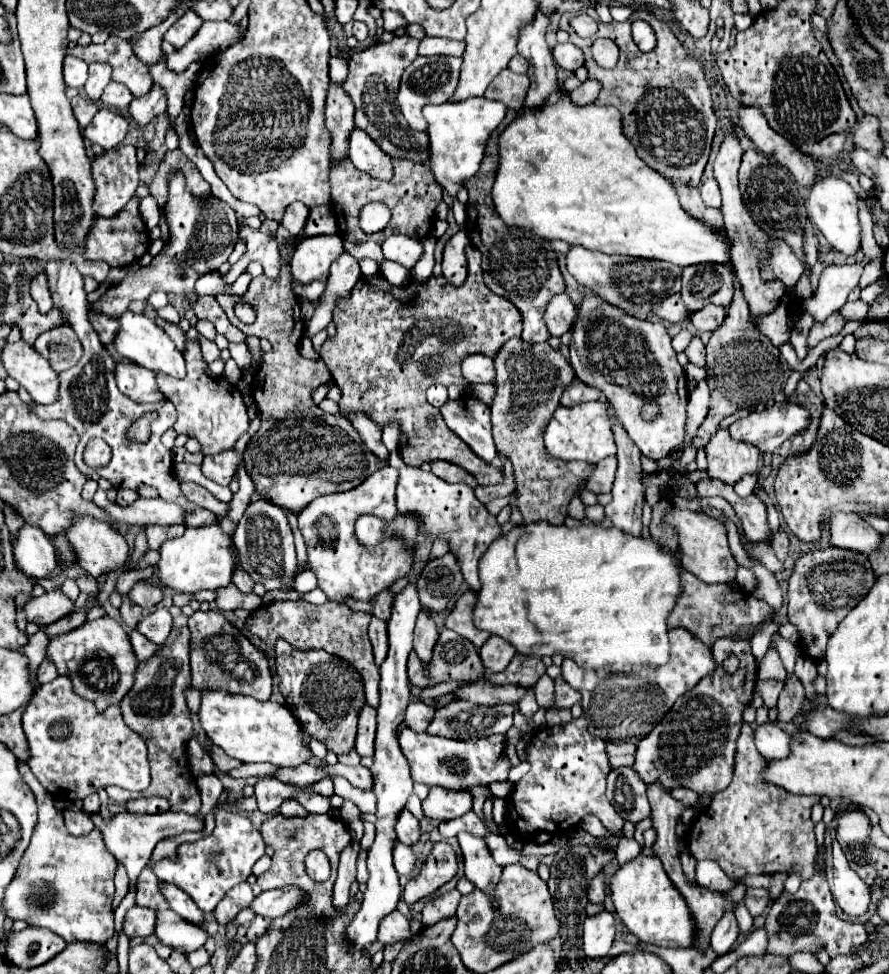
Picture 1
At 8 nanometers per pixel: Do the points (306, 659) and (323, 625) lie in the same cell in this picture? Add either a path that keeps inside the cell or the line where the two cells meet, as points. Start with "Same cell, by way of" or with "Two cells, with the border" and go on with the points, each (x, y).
Two cells, with the border (274, 646), (280, 639), (283, 639), (295, 646), (295, 648), (299, 648), (299, 650), (323, 649), (325, 652), (340, 656), (349, 662)

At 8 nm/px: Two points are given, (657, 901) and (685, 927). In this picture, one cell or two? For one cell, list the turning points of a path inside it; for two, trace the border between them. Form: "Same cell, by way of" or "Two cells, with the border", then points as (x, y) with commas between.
Same cell, by way of (673, 914)

